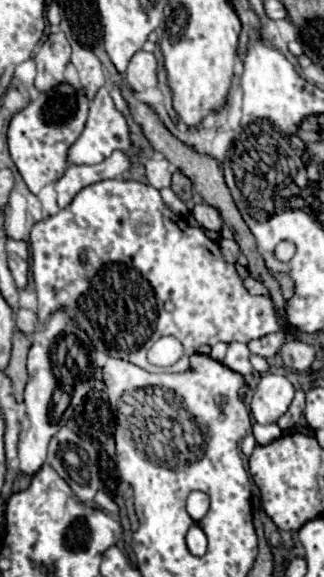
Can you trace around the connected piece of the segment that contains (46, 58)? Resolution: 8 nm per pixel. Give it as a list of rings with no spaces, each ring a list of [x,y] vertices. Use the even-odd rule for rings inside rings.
[[[64,32],[50,34],[44,44],[36,48],[34,62],[38,66],[38,74],[34,80],[36,90],[48,92],[58,84],[64,84],[64,70],[70,60],[70,44]]]

